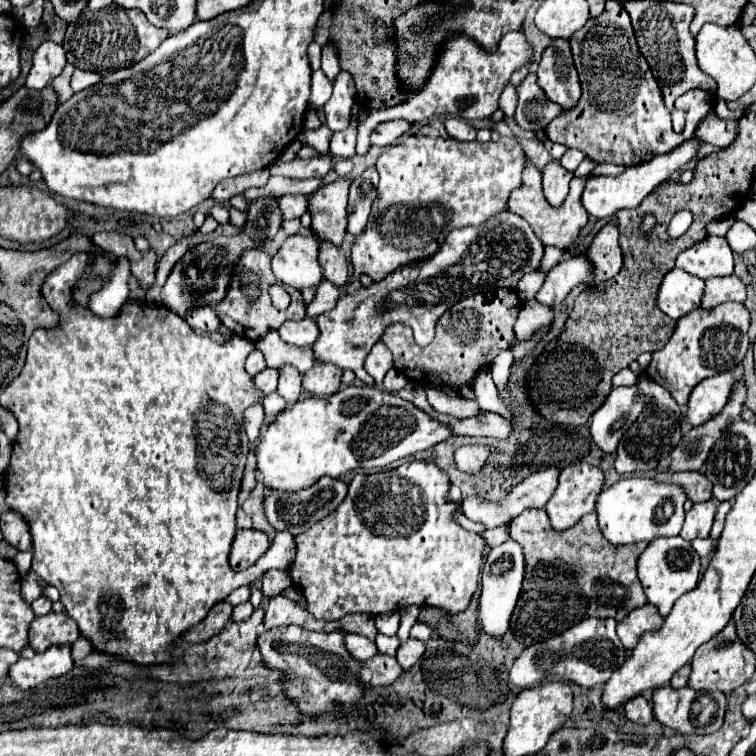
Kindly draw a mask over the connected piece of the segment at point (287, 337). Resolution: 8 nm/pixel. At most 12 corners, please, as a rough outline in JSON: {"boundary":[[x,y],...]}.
{"boundary":[[287,321],[279,329],[281,339],[291,345],[313,345],[317,323]]}

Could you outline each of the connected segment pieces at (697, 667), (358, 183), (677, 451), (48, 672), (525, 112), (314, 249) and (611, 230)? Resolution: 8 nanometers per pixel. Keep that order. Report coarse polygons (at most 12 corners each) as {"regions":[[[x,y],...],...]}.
{"regions":[[[729,623],[693,655],[689,687],[729,693],[755,655]],[[367,167],[349,189],[349,227],[359,235],[377,197],[377,169]],[[739,377],[725,409],[683,435],[671,471],[703,467],[713,443],[741,417],[745,379]],[[71,647],[21,657],[9,679],[23,691],[73,669]],[[529,73],[517,85],[515,121],[525,131],[541,131],[559,111],[549,107]],[[291,235],[273,257],[277,281],[295,289],[323,279],[319,243]],[[615,225],[595,235],[587,257],[597,281],[619,273],[621,249]]]}

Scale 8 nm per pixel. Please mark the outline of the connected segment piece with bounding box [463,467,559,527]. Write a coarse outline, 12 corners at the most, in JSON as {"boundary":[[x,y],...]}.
{"boundary":[[559,469],[531,473],[501,501],[465,497],[463,513],[499,527],[525,509],[543,509]]}

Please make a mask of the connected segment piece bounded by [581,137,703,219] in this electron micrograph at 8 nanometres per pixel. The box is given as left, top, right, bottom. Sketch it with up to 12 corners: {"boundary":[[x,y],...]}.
{"boundary":[[693,137],[617,177],[589,177],[583,207],[597,219],[637,207],[693,161]]}

